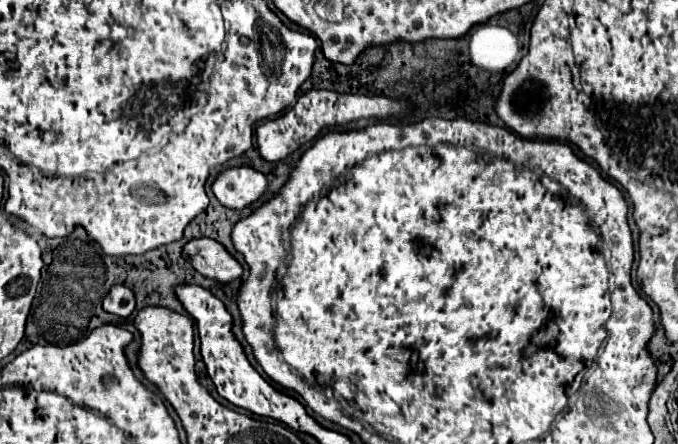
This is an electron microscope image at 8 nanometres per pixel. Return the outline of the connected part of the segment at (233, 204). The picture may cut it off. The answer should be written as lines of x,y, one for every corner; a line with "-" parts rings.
230,168
224,170
212,184
214,196
228,208
242,210
248,204
260,200
268,190
268,176
250,168

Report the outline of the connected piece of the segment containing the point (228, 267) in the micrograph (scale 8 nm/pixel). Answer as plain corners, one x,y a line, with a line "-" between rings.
196,238
184,246
184,256
206,278
228,284
242,276
240,262
216,240

